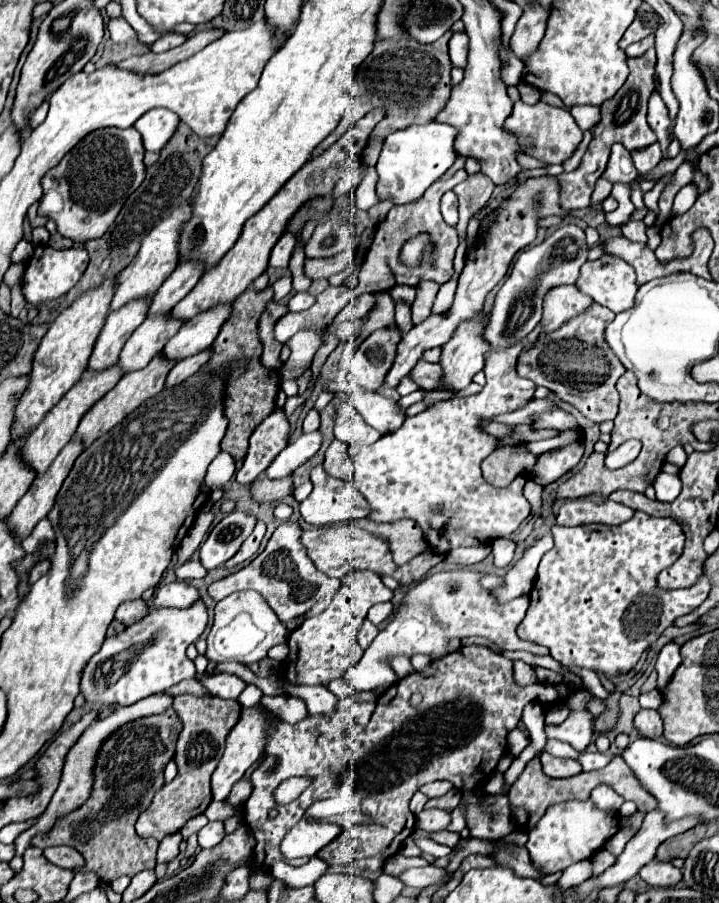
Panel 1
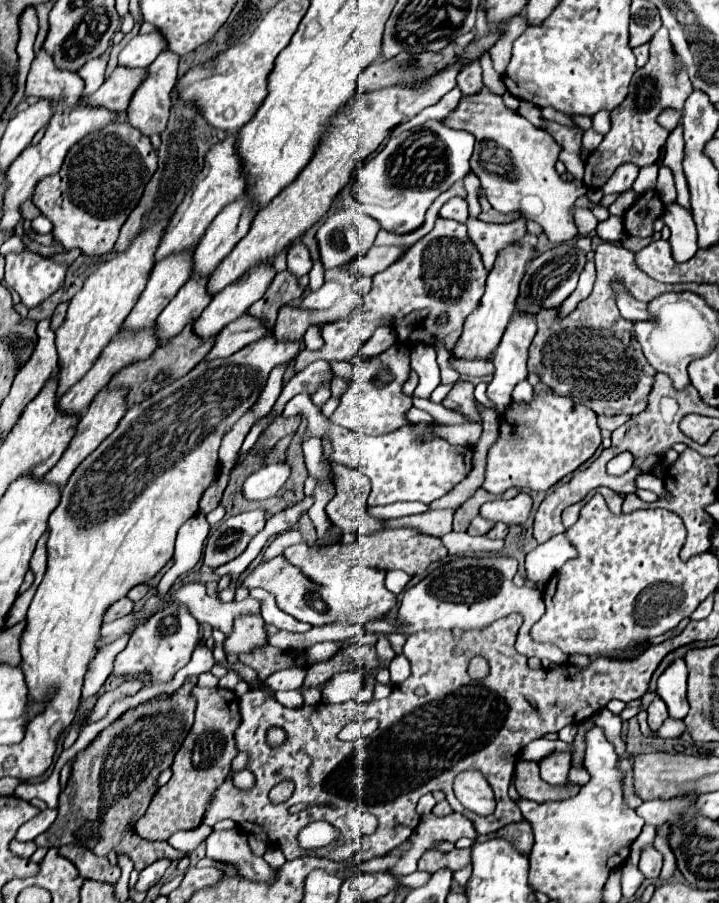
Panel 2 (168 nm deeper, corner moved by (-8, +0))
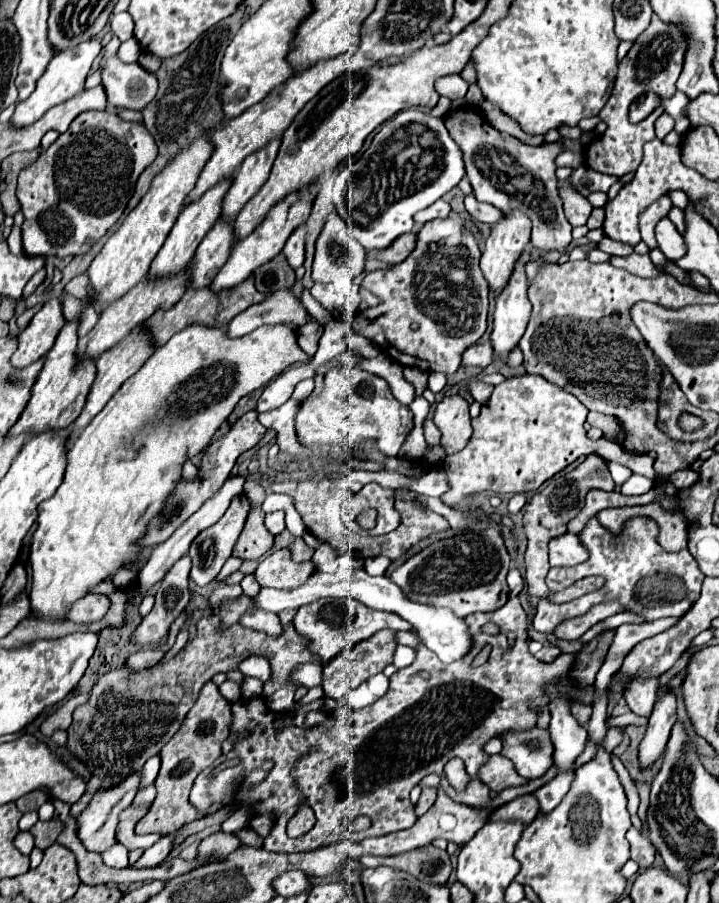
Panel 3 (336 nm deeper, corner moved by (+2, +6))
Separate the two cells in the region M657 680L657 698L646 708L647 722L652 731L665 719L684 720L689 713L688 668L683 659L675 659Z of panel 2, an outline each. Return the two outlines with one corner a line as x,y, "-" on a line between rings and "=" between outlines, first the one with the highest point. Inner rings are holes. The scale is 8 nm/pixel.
675,659
657,680
657,695
667,705
668,719
684,720
689,713
688,668
683,659
=
658,695
657,698
654,698
654,700
649,704
649,707
646,709
649,728
652,731
656,731
659,729
659,727
661,727
663,721
668,719
667,705

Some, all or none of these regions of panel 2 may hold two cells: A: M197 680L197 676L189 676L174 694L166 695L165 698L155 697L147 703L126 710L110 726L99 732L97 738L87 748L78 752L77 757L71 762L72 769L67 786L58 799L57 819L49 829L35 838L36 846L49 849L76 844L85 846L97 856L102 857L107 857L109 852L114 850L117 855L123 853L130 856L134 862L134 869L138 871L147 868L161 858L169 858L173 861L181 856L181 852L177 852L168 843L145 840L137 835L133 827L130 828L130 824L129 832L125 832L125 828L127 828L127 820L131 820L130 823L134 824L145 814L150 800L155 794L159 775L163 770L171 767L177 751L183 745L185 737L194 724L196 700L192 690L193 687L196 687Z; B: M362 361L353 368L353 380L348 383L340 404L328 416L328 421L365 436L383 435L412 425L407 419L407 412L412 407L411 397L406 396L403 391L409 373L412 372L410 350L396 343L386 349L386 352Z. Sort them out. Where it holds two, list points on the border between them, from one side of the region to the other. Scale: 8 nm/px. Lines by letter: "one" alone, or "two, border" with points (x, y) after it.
A: one
B: one

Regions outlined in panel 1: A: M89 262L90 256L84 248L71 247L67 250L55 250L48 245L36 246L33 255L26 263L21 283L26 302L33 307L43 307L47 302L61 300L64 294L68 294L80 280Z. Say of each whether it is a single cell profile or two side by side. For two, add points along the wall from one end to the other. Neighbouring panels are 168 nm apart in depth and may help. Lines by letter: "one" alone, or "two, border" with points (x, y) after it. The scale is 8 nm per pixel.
A: one

